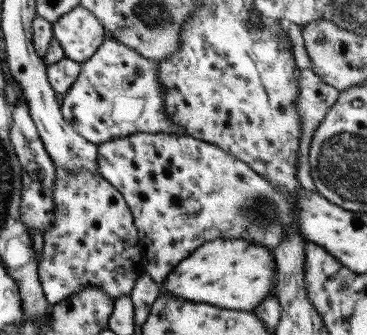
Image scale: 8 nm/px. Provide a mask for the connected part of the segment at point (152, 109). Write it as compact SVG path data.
M103 30L102 41L91 58L80 63L77 79L61 97L60 113L62 119L69 123L77 135L95 145L127 137L133 133L177 133L184 135L183 126L175 124L165 112L163 104L163 84L157 76L157 62L145 59L133 49L116 41L107 30Z

